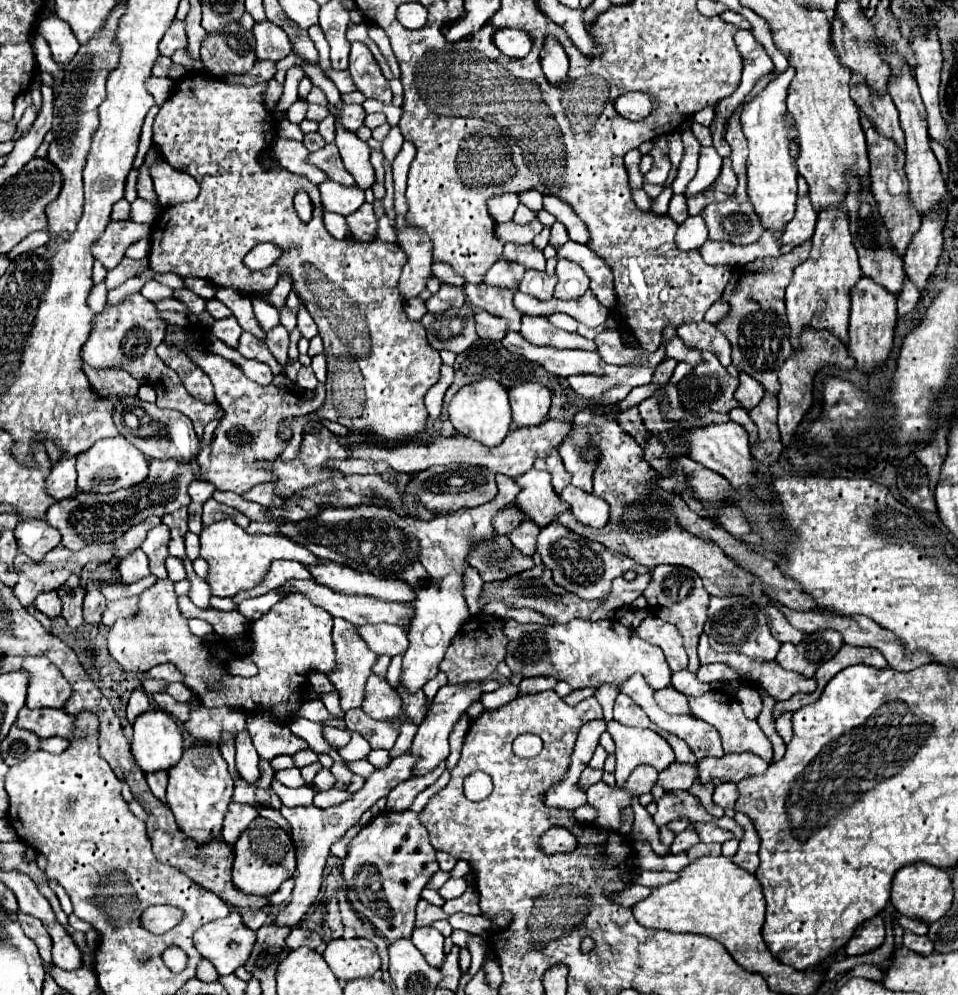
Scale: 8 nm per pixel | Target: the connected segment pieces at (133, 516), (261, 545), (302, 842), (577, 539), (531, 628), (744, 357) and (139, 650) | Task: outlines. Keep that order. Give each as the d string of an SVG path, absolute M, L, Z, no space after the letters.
M150 461L150 475L144 483L136 487L112 491L108 495L100 493L76 493L74 497L56 501L48 513L46 521L62 533L62 545L68 549L82 549L92 543L114 543L128 527L148 519L150 515L166 515L180 507L188 507L188 485L196 481L196 471L200 465L196 461L188 465L178 465L176 461Z
M214 521L212 525L204 527L200 533L200 557L208 561L208 585L214 595L218 597L234 597L238 591L256 587L268 573L270 563L276 559L298 561L302 565L314 565L322 559L316 559L306 547L300 543L292 543L292 539L284 535L248 535L240 525L234 521Z
M410 751L392 759L390 765L386 769L376 769L364 783L364 787L360 791L354 793L354 797L350 801L344 801L340 805L334 807L326 807L326 809L318 809L314 805L308 807L284 807L280 809L282 817L286 817L286 821L292 825L292 841L296 847L296 873L294 873L294 891L290 895L290 901L284 903L280 907L280 911L274 915L274 925L278 927L296 927L300 923L300 919L304 917L304 913L310 909L310 905L314 903L318 891L320 891L320 883L322 883L322 871L326 865L326 857L330 855L330 845L336 843L352 825L358 823L360 815L370 809L380 797L386 797L390 793L392 787L396 787L398 783L406 781L412 777L412 769L414 763L418 763L420 757L412 755Z
M550 523L544 527L538 535L538 547L536 551L542 557L542 563L554 573L554 583L564 587L570 593L576 593L582 599L602 599L612 591L612 581L616 577L622 577L626 571L634 573L648 573L646 567L634 563L630 557L624 557L622 553L614 553L610 549L604 549L604 545L584 539L560 523Z
M502 619L504 635L508 639L506 665L514 675L540 677L550 675L558 681L566 681L570 687L600 687L604 683L620 683L634 673L642 673L652 689L664 689L670 685L670 667L660 647L640 639L636 631L624 627L618 621L584 621L572 619L564 625L538 625L518 623L514 619Z
M806 241L802 247L796 247L792 253L780 255L778 259L764 257L746 263L744 267L738 267L734 271L722 295L722 301L730 307L730 311L718 323L726 323L728 327L726 337L732 345L732 363L738 371L746 371L756 381L760 381L770 393L778 393L780 385L776 373L780 371L788 355L792 355L790 327L784 311L784 291L792 279L794 267L806 261L808 253L810 241Z
M160 579L160 581L156 581L150 589L146 589L144 593L138 595L138 611L136 611L134 615L116 619L116 623L110 627L108 649L110 649L110 655L112 655L112 657L120 663L120 667L122 667L124 671L128 671L128 673L144 673L144 671L150 671L152 667L162 665L162 663L172 663L172 665L176 665L178 671L182 673L182 683L192 691L192 695L194 695L204 707L222 707L222 705L228 705L228 707L234 707L234 709L240 709L240 711L246 711L246 713L266 713L266 715L272 715L278 723L286 723L292 715L296 715L296 713L300 711L300 707L302 707L302 703L304 703L302 687L304 687L304 683L306 683L306 677L308 677L312 671L328 675L328 673L332 673L332 671L336 669L336 655L334 655L334 645L332 645L332 615L330 615L328 611L324 611L322 607L314 607L314 605L310 603L310 599L308 599L306 595L300 595L300 593L290 593L290 595L286 595L286 597L284 597L282 601L278 601L266 615L262 615L258 621L252 621L252 623L250 623L248 641L254 645L254 651L248 653L248 655L244 655L244 657L250 659L252 663L256 663L258 673L256 673L254 677L236 677L236 675L230 675L230 673L226 671L228 661L232 659L232 649L228 647L228 643L218 641L218 643L214 643L214 645L208 645L208 643L200 641L196 635L192 635L190 629L188 629L188 619L186 619L186 617L180 613L180 609L178 609L178 597L176 597L176 593L174 593L174 581L170 581L170 579Z

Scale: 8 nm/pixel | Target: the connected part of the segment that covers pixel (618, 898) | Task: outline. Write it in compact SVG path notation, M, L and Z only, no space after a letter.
M632 885L620 893L612 893L612 903L616 905L624 905L624 907L632 907L632 903L644 899L646 895L650 895L650 889L648 887L642 887L642 885Z

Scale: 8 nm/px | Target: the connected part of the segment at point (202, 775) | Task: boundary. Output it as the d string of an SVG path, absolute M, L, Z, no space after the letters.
M214 743L192 745L184 751L178 765L168 771L168 789L166 803L172 809L178 827L198 845L208 845L220 839L224 815L228 813L228 805L232 801L234 781L228 773L228 765Z

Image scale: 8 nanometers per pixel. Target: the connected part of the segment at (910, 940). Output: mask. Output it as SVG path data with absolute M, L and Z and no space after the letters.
M910 931L904 933L904 947L908 947L910 951L914 951L918 955L932 955L932 951L934 951L934 947L926 935L914 935Z

